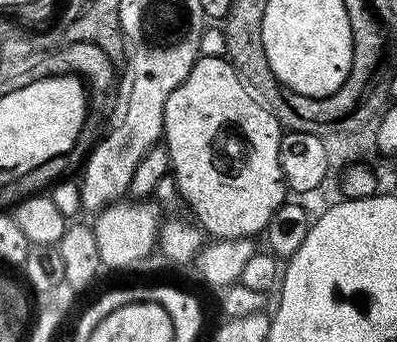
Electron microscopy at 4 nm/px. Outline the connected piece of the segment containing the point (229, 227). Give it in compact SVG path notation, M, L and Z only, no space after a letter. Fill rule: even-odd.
M199 55L188 78L172 94L164 106L162 135L170 155L170 167L179 197L186 199L194 211L193 219L203 233L219 240L254 238L265 233L268 222L282 204L287 203L288 189L280 170L280 142L284 129L244 91L244 85L230 61L221 56Z

